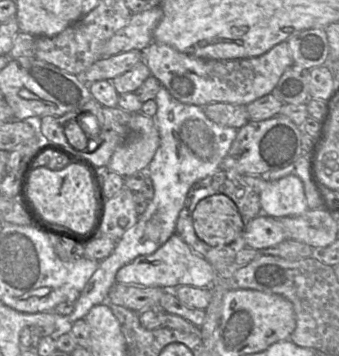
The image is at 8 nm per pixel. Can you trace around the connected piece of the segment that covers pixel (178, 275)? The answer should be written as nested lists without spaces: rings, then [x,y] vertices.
[[[174,233],[152,254],[138,256],[132,262],[121,267],[116,273],[115,280],[117,283],[155,286],[174,291],[181,285],[211,289],[213,277],[213,266],[195,253],[177,233]]]

